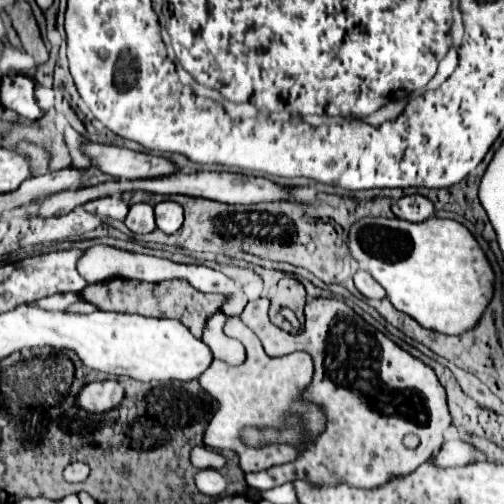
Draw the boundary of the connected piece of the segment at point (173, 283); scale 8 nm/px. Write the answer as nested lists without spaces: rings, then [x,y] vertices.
[[[112,278],[98,284],[90,284],[80,292],[82,300],[90,302],[98,310],[110,310],[110,312],[126,312],[126,314],[140,314],[140,316],[152,316],[152,318],[176,318],[180,320],[196,338],[202,338],[206,320],[220,312],[226,296],[220,294],[202,294],[196,288],[192,288],[186,280],[164,280],[158,284],[152,282],[138,282],[138,280],[124,280],[124,278]]]

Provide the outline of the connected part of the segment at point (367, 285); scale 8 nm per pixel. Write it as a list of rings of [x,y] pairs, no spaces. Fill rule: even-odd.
[[[358,270],[354,274],[354,284],[366,298],[384,298],[386,296],[384,288],[372,276],[368,276],[366,270]]]

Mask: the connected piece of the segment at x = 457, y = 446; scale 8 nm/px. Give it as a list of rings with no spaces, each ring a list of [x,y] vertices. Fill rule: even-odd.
[[[448,440],[442,444],[436,456],[432,456],[432,464],[438,468],[452,468],[452,466],[466,466],[480,460],[476,448],[462,440]]]

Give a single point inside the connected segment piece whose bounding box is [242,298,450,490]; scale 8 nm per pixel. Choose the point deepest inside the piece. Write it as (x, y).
(374, 393)

